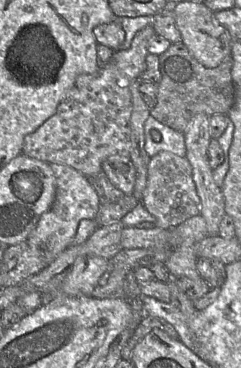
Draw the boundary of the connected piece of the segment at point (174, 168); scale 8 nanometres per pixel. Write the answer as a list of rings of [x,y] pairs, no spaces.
[[[161,151],[150,159],[142,204],[156,218],[155,226],[174,228],[201,213],[201,201],[193,180],[192,166],[186,157]]]

